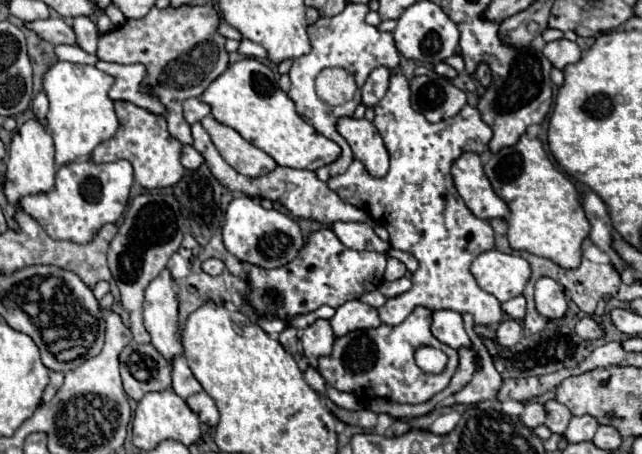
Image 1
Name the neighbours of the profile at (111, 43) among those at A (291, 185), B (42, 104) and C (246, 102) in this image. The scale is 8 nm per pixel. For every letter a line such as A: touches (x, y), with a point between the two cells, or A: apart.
A: touches (191, 134)
B: apart
C: touches (214, 80)

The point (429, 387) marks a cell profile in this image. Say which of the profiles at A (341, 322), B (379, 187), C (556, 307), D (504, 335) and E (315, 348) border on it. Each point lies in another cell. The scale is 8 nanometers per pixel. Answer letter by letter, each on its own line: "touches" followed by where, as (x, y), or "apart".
A: touches (357, 330)
B: touches (408, 315)
C: apart
D: apart
E: touches (331, 349)

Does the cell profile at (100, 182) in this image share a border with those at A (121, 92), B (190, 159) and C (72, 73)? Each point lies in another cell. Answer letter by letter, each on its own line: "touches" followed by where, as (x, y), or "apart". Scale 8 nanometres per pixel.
A: apart
B: apart
C: touches (73, 161)

